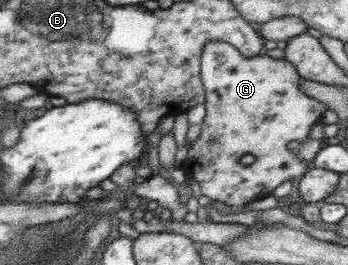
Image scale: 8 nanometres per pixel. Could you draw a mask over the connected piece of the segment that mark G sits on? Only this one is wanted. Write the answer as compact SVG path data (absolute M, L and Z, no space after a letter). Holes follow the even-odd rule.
M208 41L203 45L202 52L199 59L199 77L204 89L204 108L205 115L202 123L200 124L201 133L197 136L197 139L192 144L188 145L187 156L181 162L180 168L186 175L186 179L194 179L197 181L197 185L200 187L200 193L208 197L214 204L216 201L221 201L225 205L239 206L249 203L253 200L260 200L271 195L272 191L279 185L288 179L295 179L295 177L301 177L303 173L307 171L307 165L305 165L304 159L299 159L295 153L289 153L285 151L287 143L289 141L305 141L307 135L309 135L309 129L311 125L321 117L321 113L325 111L325 105L321 105L320 101L315 101L312 97L306 95L301 89L298 88L300 74L293 67L292 63L283 58L271 58L266 56L265 53L261 55L254 55L250 58L244 58L239 54L238 50L229 43L224 41ZM245 153L250 153L255 157L255 161L251 164L244 166L239 163L239 158Z

